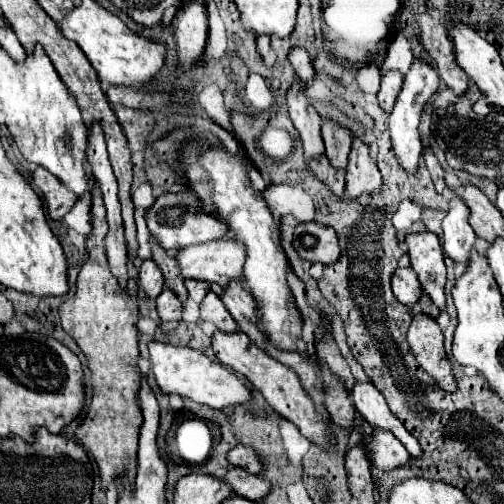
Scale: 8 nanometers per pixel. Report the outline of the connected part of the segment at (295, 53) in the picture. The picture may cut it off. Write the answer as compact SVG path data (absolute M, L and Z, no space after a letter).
M293 47L291 53L289 53L289 61L297 73L297 79L301 79L303 83L309 83L315 75L315 69L313 69L313 61L311 61L311 55L307 53L305 47Z

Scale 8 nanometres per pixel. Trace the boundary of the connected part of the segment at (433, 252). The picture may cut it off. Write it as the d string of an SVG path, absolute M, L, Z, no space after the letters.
M431 231L409 233L407 235L411 267L417 273L423 291L433 299L439 309L445 309L445 263L439 237Z

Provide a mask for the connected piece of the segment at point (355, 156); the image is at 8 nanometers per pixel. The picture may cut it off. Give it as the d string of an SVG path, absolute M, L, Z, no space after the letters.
M353 137L353 147L345 171L347 171L345 193L349 199L357 199L357 195L361 193L373 193L381 189L379 167L369 153L369 145L365 145L359 137Z

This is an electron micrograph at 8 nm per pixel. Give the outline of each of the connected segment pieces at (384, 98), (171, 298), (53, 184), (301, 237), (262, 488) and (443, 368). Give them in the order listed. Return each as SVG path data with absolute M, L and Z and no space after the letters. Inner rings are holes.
M387 71L385 75L381 75L381 89L379 89L377 97L385 111L393 109L393 103L395 103L397 91L401 89L401 83L403 83L403 75L399 71Z
M165 289L159 297L157 297L157 313L161 317L163 323L175 323L175 321L181 321L181 301L177 299L175 291L171 289Z
M37 167L33 171L33 183L39 187L45 201L49 203L49 217L51 219L63 219L63 215L69 213L73 209L73 205L77 203L77 199L79 199L71 189L67 189L45 167Z
M315 221L297 225L293 247L305 261L311 263L331 265L337 263L341 257L339 237L335 229L327 225L319 225Z
M233 469L227 471L227 475L223 477L237 495L253 499L253 501L261 501L269 491L271 491L271 483L265 481L261 475L253 475L245 469Z
M417 313L407 331L407 341L419 365L437 381L445 391L457 391L451 361L443 349L443 331L431 315Z

